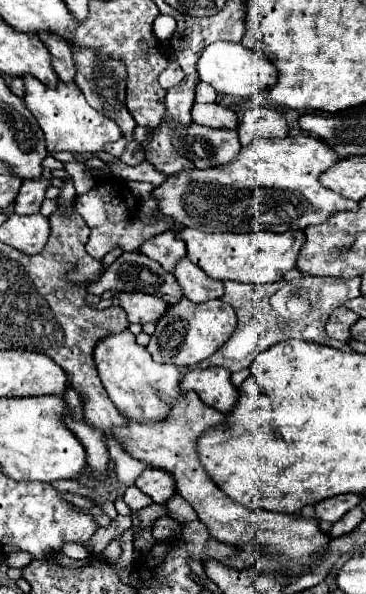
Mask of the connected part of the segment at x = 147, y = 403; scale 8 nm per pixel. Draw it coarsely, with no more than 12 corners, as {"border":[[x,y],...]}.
{"border":[[124,329],[94,347],[108,397],[130,421],[160,421],[180,371]]}

